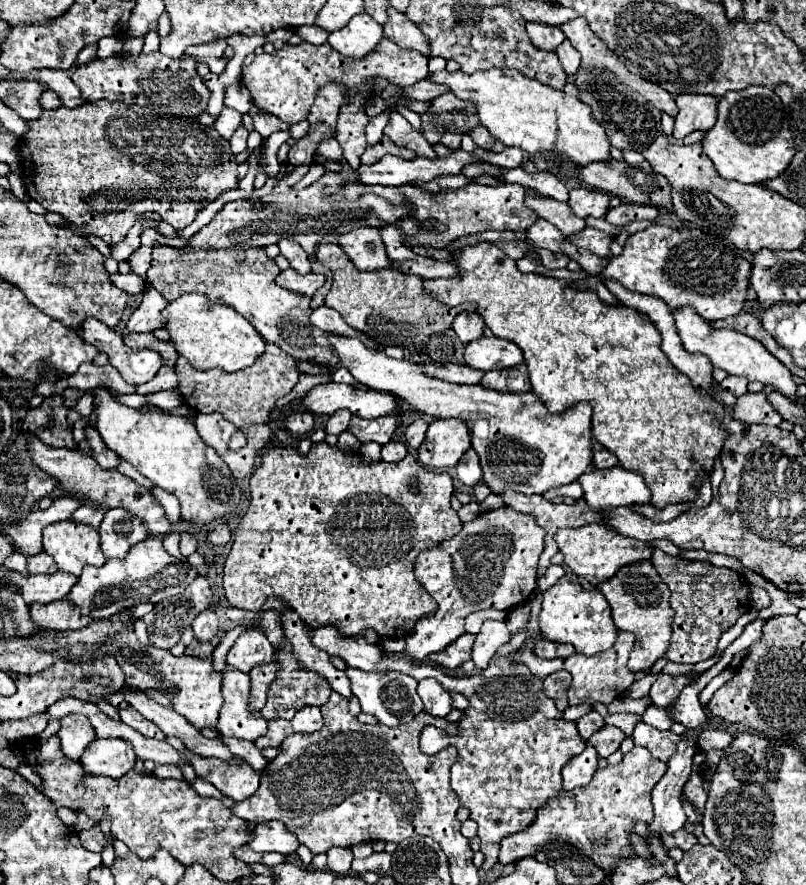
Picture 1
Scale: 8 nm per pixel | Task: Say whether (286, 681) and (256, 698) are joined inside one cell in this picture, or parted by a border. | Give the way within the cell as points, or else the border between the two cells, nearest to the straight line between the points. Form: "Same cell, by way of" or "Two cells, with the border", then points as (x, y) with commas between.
Two cells, with the border (259, 711), (265, 705), (269, 686), (271, 686), (273, 680), (276, 678), (278, 664), (274, 661)

